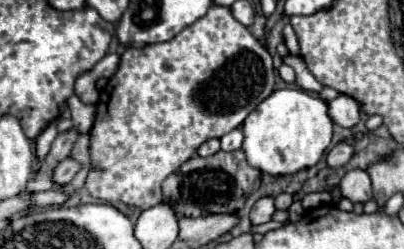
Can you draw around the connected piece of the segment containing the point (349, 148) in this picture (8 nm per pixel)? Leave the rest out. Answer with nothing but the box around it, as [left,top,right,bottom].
[327,141,355,169]

